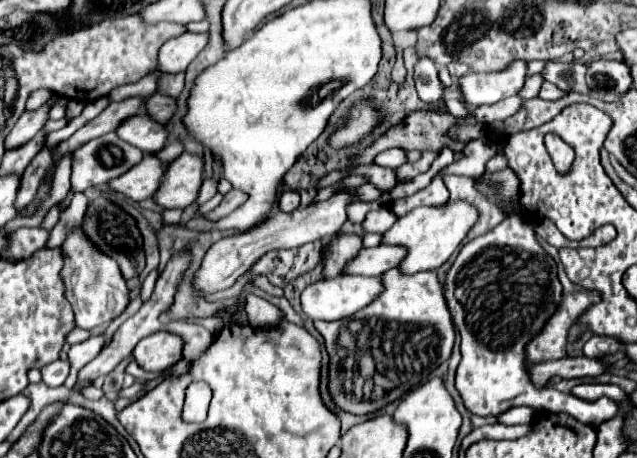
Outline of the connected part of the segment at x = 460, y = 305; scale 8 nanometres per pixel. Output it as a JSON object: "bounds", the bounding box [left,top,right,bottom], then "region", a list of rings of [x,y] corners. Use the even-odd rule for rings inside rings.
{"bounds":[444,208,620,426],"region":[[[514,208],[508,210],[506,220],[498,224],[492,232],[480,236],[478,240],[470,240],[460,254],[456,256],[454,264],[446,272],[444,280],[444,298],[448,304],[448,310],[452,314],[452,320],[462,336],[462,360],[456,368],[456,390],[462,396],[464,406],[476,414],[476,416],[500,416],[508,408],[514,406],[534,406],[538,410],[560,410],[570,416],[574,416],[578,422],[588,426],[600,426],[602,422],[614,418],[620,410],[616,400],[600,398],[596,402],[580,400],[572,394],[558,392],[554,386],[546,386],[542,390],[534,388],[528,374],[526,374],[526,356],[524,346],[530,342],[532,336],[540,332],[548,316],[556,310],[556,304],[560,302],[562,286],[556,276],[556,262],[542,250],[542,246],[536,240],[536,232],[532,224],[528,224],[522,214]]]}

